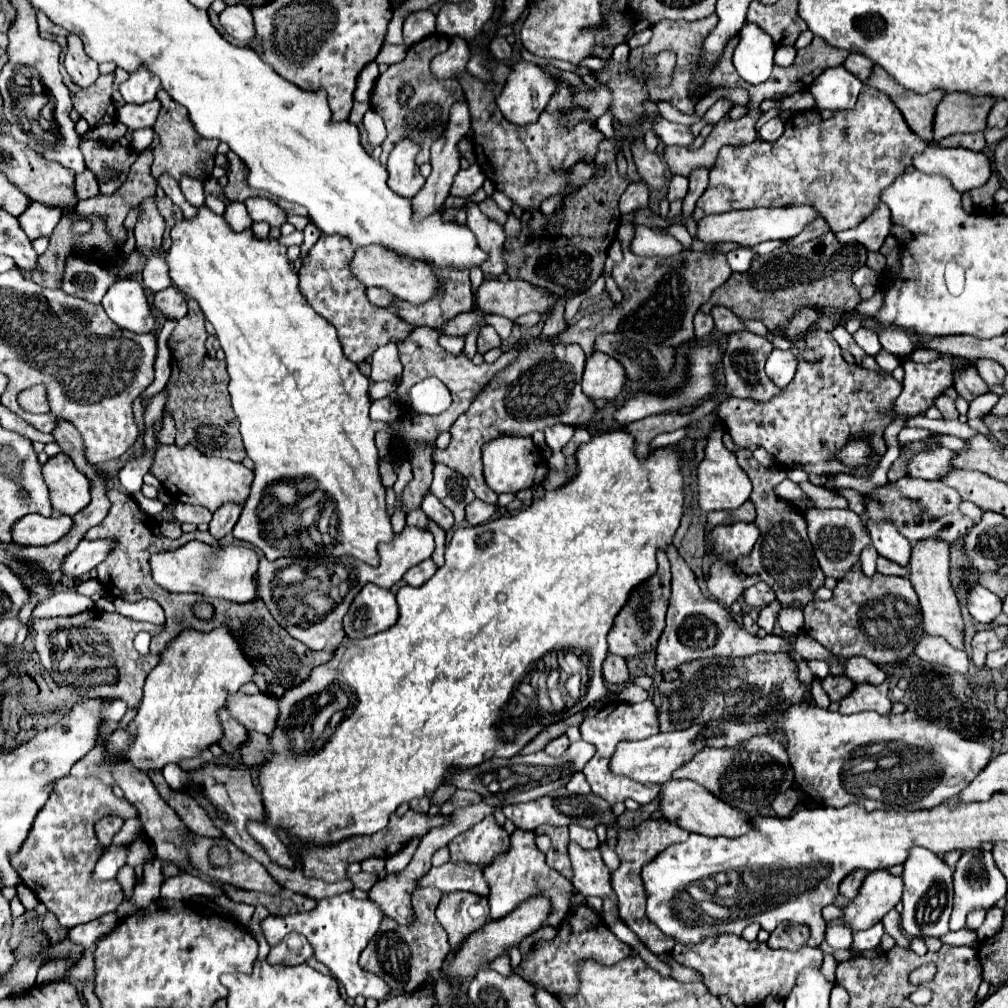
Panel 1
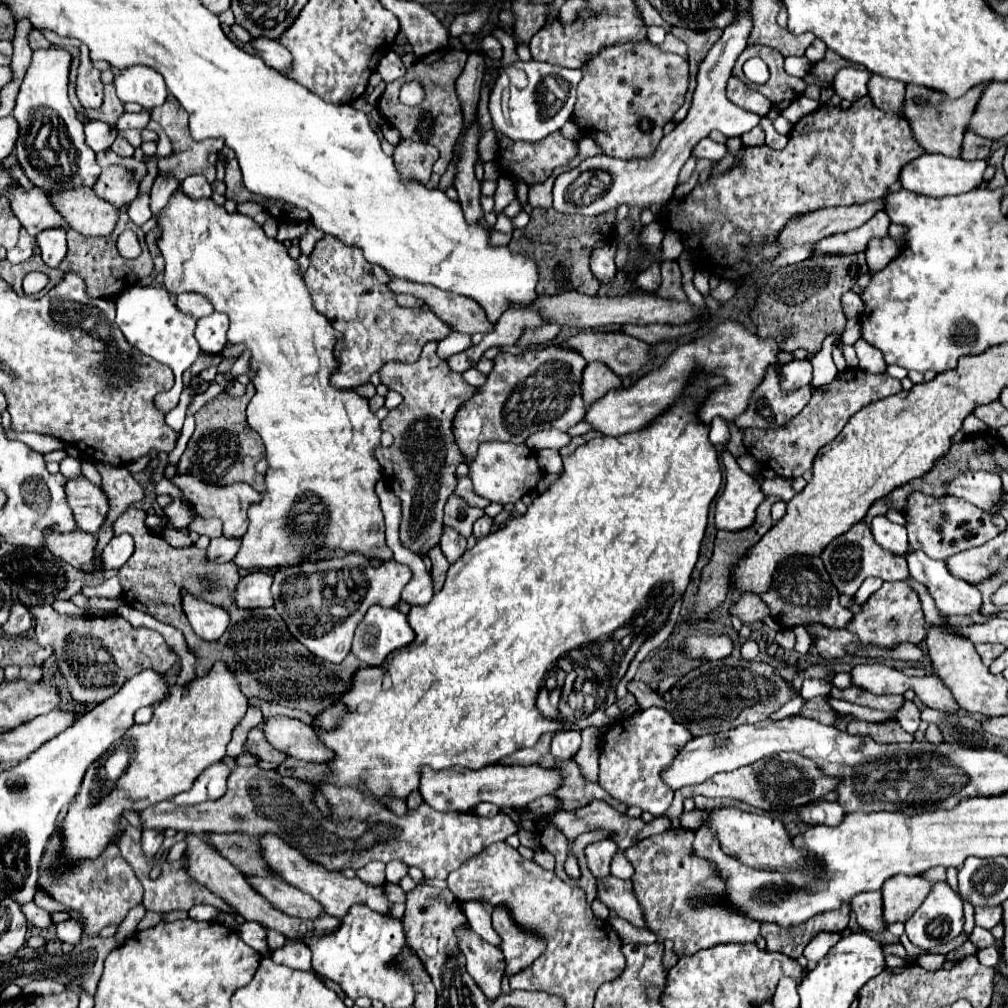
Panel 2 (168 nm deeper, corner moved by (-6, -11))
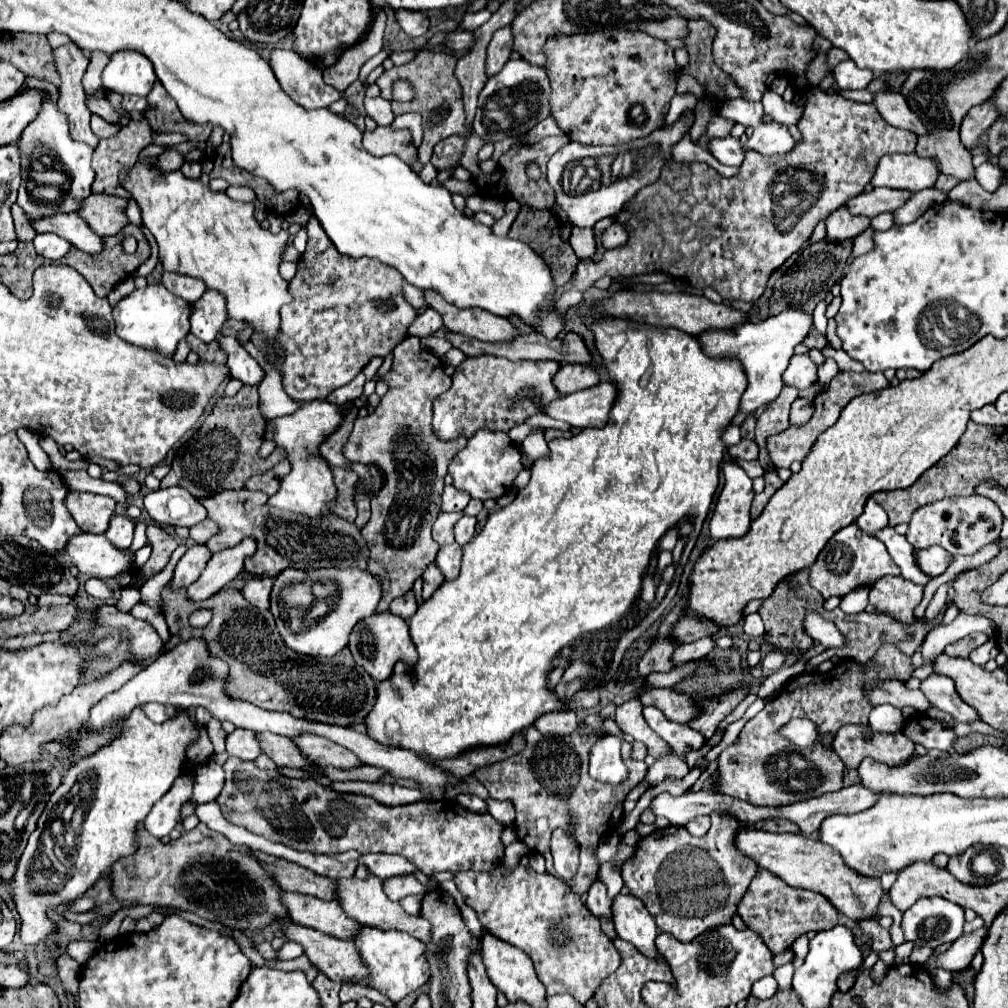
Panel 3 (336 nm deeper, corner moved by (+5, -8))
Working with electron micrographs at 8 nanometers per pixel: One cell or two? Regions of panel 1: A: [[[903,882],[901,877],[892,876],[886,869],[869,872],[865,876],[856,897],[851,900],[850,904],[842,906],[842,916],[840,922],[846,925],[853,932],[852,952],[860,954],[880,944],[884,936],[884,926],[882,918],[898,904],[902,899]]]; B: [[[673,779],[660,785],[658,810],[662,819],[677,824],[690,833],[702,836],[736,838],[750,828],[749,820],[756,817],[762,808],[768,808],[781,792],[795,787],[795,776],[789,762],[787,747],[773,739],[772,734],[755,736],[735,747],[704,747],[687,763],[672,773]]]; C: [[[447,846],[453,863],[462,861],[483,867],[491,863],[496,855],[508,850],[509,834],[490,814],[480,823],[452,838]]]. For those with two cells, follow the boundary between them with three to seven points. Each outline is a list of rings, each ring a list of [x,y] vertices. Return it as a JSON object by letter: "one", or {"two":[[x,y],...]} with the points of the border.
{"A":{"two":[[880,922],[877,921],[870,927],[853,933]]},"B":{"two":[[673,779],[691,779],[740,812],[751,816]]},"C":"one"}

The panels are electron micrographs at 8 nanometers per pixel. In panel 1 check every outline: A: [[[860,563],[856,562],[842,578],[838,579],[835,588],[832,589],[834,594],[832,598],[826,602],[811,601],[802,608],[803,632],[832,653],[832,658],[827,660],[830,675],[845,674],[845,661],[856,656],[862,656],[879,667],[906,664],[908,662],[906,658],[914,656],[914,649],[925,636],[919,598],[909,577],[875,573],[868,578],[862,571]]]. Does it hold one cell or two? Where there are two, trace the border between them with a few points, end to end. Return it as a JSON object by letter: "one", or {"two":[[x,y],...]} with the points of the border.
{"A":"one"}

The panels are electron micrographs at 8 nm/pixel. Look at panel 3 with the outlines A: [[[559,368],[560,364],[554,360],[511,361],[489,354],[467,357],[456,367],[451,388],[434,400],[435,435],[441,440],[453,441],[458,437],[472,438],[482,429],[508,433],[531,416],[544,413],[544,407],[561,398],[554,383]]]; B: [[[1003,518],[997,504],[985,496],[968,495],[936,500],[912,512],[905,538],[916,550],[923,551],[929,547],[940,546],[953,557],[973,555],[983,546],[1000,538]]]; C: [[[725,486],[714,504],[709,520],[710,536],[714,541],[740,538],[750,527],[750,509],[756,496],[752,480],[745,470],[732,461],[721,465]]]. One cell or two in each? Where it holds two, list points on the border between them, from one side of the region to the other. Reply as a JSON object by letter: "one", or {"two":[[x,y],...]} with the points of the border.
{"A":"one","B":"one","C":"one"}

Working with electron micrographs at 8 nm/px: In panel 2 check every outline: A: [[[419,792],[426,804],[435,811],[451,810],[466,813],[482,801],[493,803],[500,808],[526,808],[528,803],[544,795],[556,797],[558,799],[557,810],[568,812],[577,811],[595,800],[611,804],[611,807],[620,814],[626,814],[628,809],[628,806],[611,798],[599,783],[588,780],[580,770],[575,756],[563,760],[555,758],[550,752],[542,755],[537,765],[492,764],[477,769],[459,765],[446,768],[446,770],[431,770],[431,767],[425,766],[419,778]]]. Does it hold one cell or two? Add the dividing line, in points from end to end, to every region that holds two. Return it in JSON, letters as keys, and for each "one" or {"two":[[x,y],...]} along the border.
{"A":{"two":[[537,765],[554,767],[560,776],[560,785],[550,794]]}}

